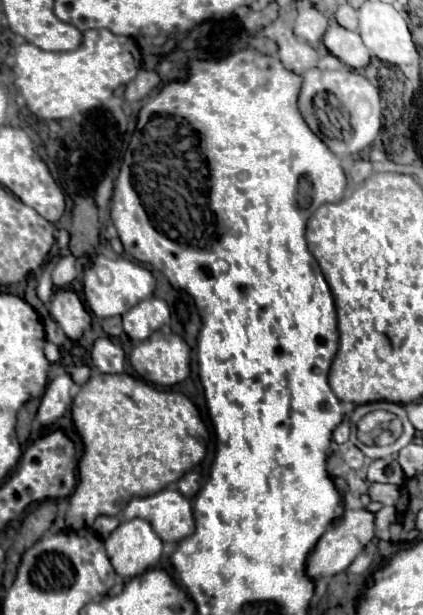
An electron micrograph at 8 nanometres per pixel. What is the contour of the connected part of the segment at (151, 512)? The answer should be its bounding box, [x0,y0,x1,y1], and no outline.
[123,488,195,542]

